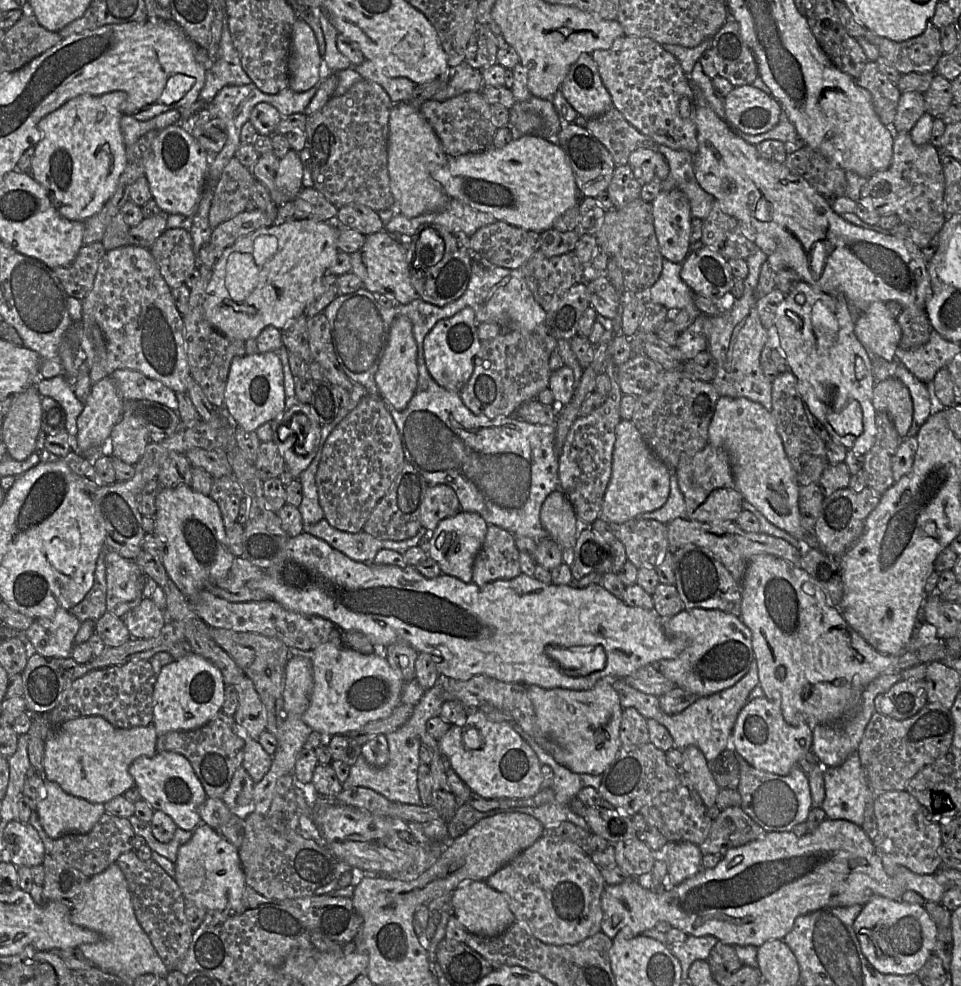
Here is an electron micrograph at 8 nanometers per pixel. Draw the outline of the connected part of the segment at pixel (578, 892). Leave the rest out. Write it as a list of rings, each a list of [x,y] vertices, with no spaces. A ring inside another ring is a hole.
[[[541,836],[531,846],[526,848],[524,851],[519,853],[515,858],[513,858],[511,861],[506,863],[504,866],[499,868],[495,873],[489,876],[485,880],[485,883],[505,897],[509,905],[509,908],[515,917],[516,923],[525,926],[534,937],[546,944],[574,945],[582,942],[586,938],[598,932],[601,932],[601,922],[603,918],[603,911],[601,907],[601,894],[606,883],[600,873],[600,868],[598,868],[594,864],[594,862],[590,859],[589,855],[584,853],[584,851],[574,843],[571,843],[558,837]]]

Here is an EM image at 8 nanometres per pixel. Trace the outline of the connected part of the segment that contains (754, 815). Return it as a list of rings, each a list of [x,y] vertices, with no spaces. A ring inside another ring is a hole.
[[[739,754],[737,760],[740,766],[740,781],[737,788],[742,799],[740,807],[756,824],[769,833],[789,832],[796,825],[806,822],[813,808],[806,773],[798,766],[794,766],[788,775],[781,776],[754,768]]]

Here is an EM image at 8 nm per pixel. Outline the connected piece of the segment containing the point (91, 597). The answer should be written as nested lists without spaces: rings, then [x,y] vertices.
[[[104,544],[95,567],[93,586],[84,599],[70,610],[81,622],[87,620],[96,621],[106,612],[107,583],[105,577],[105,556],[109,548]]]

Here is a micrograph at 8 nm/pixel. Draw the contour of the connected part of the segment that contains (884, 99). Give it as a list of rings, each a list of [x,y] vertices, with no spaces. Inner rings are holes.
[[[868,61],[855,80],[872,96],[872,102],[880,121],[885,126],[893,124],[901,91],[878,68],[875,61]]]

